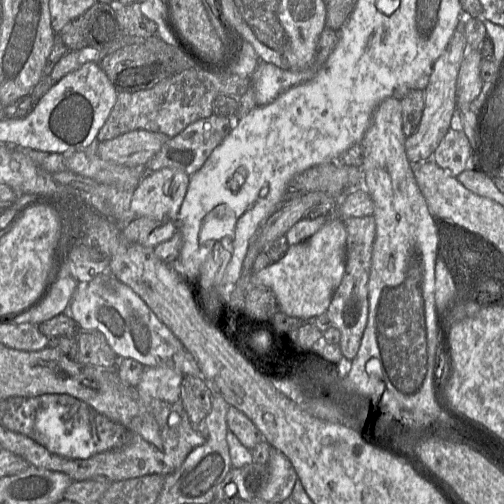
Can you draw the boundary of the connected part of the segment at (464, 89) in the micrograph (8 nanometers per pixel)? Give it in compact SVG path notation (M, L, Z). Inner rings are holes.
M466 47L457 78L457 110L468 112L471 103L480 95L483 80L480 75L482 56L478 49Z

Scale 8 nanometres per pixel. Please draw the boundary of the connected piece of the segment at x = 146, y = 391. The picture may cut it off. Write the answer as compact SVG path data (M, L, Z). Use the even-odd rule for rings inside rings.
M170 366L146 367L136 386L142 398L174 403L180 400L184 374Z

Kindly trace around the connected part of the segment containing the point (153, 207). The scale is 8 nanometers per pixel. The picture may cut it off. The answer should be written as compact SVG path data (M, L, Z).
M173 168L148 172L132 195L132 212L136 217L177 217L190 177Z

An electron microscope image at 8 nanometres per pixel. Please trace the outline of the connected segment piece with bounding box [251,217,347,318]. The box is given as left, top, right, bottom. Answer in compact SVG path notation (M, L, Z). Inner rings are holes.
M330 217L327 223L308 239L291 245L284 256L251 276L251 287L264 285L275 294L279 309L290 316L311 318L327 312L346 266L346 227L342 217Z

